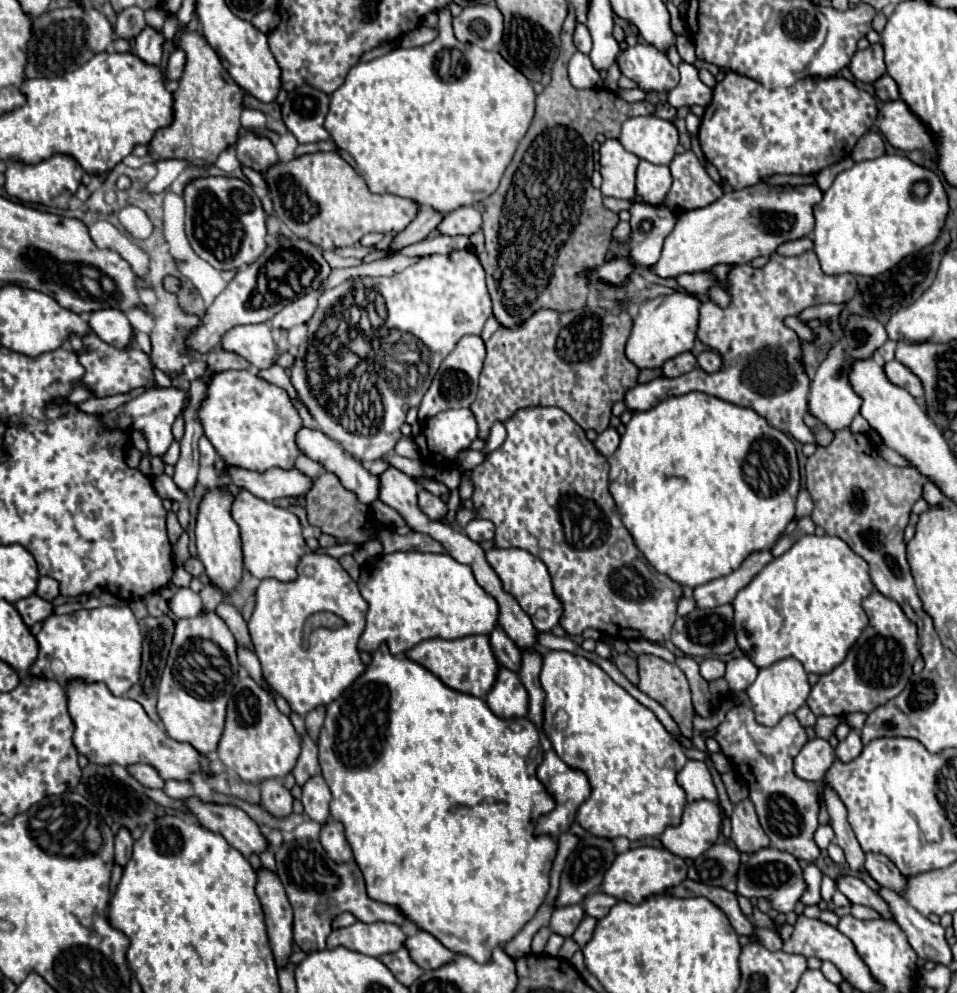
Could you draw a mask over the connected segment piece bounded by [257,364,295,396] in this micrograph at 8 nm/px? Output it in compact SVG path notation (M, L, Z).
M271 366L271 368L265 368L265 370L257 370L257 376L259 378L263 378L263 380L267 380L267 382L271 382L271 384L275 384L275 386L281 386L281 388L285 388L287 392L291 392L293 396L295 396L295 392L293 392L293 388L289 386L289 382L287 382L287 376L283 374L283 370L281 370L281 366Z

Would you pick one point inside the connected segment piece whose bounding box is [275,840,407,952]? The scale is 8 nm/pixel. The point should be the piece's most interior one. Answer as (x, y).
(315, 885)

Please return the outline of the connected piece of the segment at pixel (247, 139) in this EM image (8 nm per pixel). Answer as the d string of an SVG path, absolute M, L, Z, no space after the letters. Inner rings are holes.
M247 132L237 142L237 158L243 166L253 168L255 172L267 172L271 164L279 162L273 144L267 138L255 136L253 132Z

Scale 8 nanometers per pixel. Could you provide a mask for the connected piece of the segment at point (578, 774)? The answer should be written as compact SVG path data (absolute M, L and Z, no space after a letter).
M553 750L545 754L543 758L543 764L537 768L537 778L545 784L547 792L553 796L555 800L555 808L541 816L535 824L535 836L551 836L551 838L557 838L559 834L567 832L571 828L571 824L575 822L575 812L577 808L583 804L583 800L587 800L587 796L591 794L591 786L589 786L589 780L587 776L581 772L581 770L573 770L569 768Z

